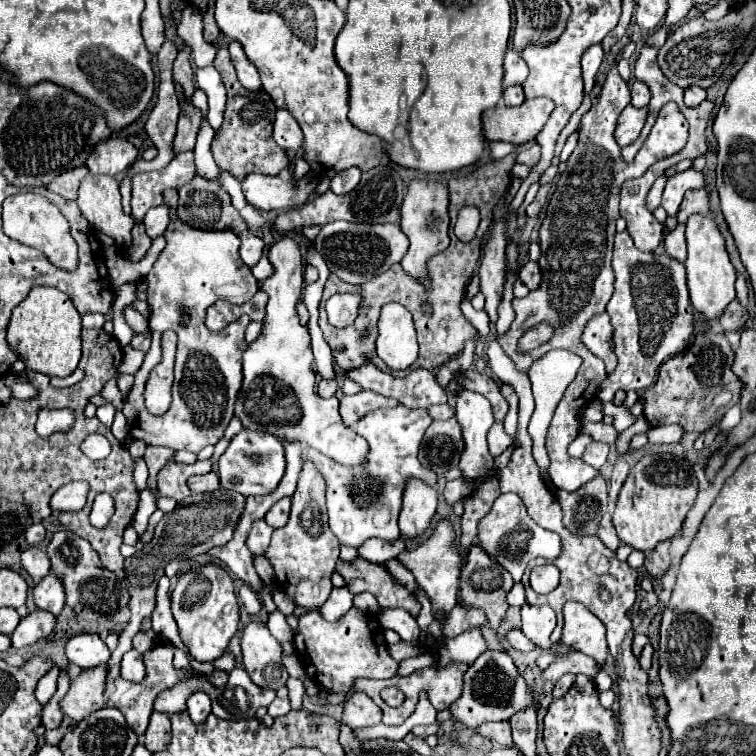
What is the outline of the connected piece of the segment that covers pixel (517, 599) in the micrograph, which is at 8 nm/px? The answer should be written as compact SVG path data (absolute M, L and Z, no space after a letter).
M515 584L511 588L511 592L507 594L507 602L509 602L509 606L523 606L525 604L525 588L523 588L523 584Z

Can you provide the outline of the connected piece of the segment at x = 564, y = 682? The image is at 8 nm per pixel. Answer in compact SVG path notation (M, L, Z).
M565 674L565 676L561 676L561 678L557 680L555 688L553 688L553 698L561 698L561 696L573 686L573 682L575 682L575 674Z

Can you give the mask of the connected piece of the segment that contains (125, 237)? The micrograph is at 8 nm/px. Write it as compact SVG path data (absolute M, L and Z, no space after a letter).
M87 174L79 186L77 206L87 218L91 230L113 236L117 248L129 248L135 220L121 208L121 194L115 178Z

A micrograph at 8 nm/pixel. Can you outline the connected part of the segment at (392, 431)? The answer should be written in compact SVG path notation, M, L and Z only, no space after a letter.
M403 404L399 408L389 410L375 410L369 416L363 416L357 422L355 432L363 436L369 444L369 452L359 466L343 466L323 456L311 446L303 446L303 462L313 462L315 468L327 482L327 510L329 510L329 524L335 536L343 546L359 548L369 538L381 538L385 542L399 540L399 526L397 518L401 512L403 488L409 478L419 478L427 486L437 486L437 474L423 468L417 460L419 444L427 426L431 424L431 416L427 410L411 410Z

